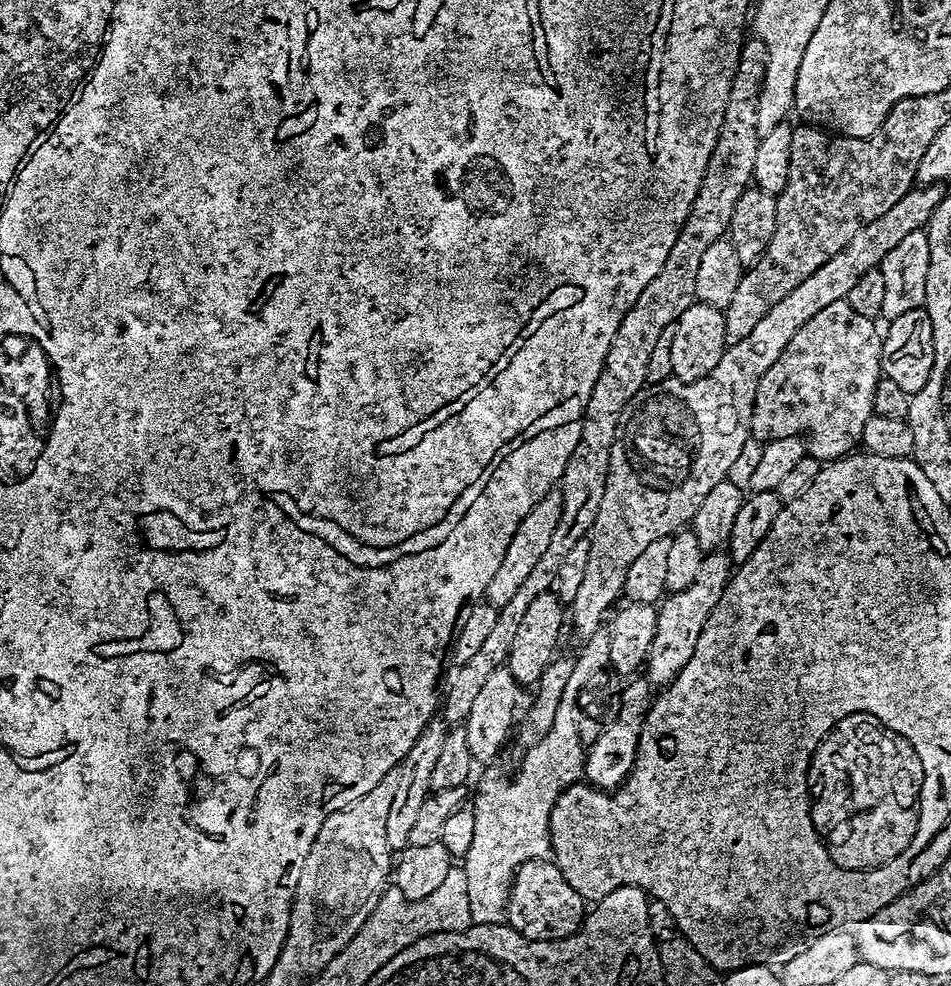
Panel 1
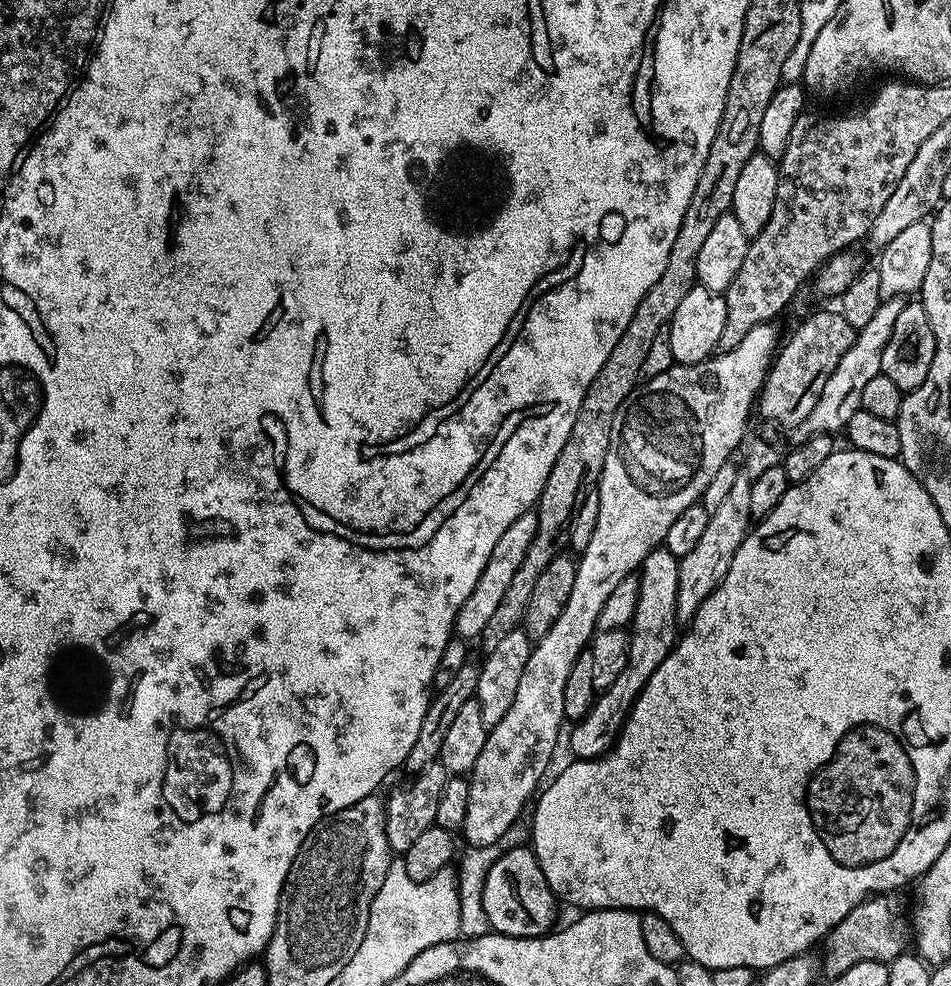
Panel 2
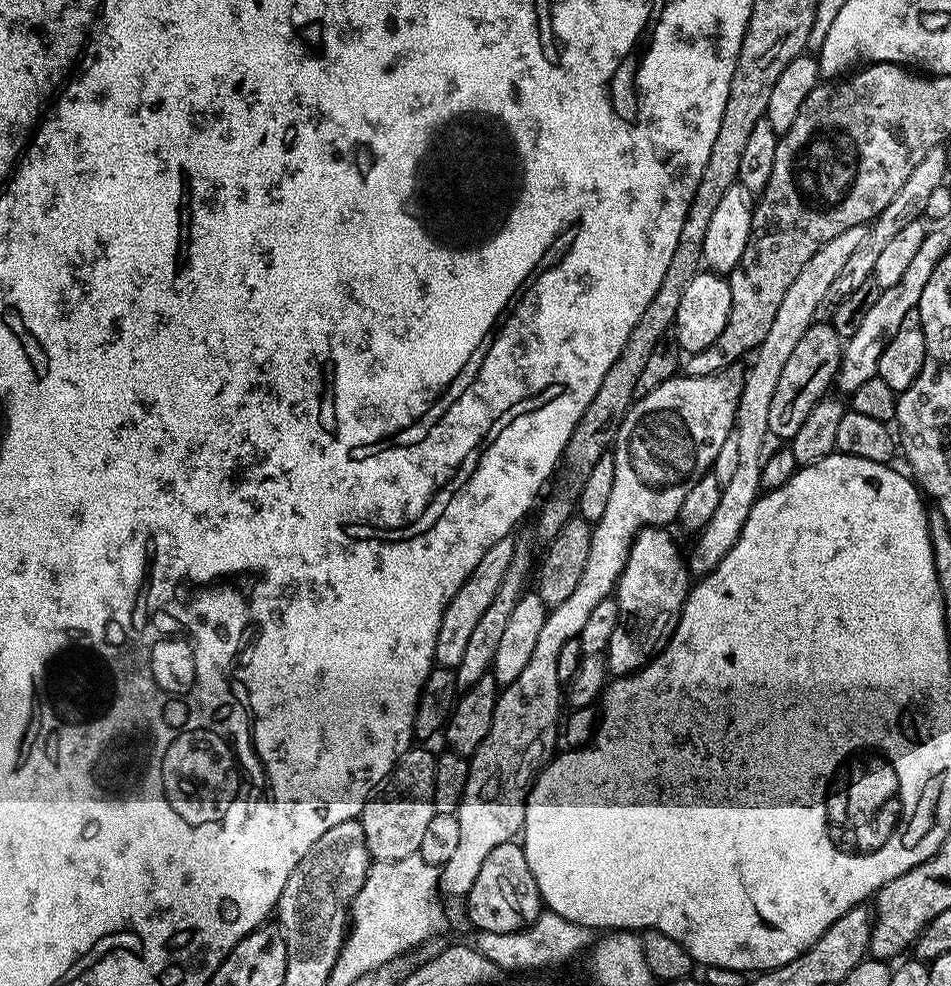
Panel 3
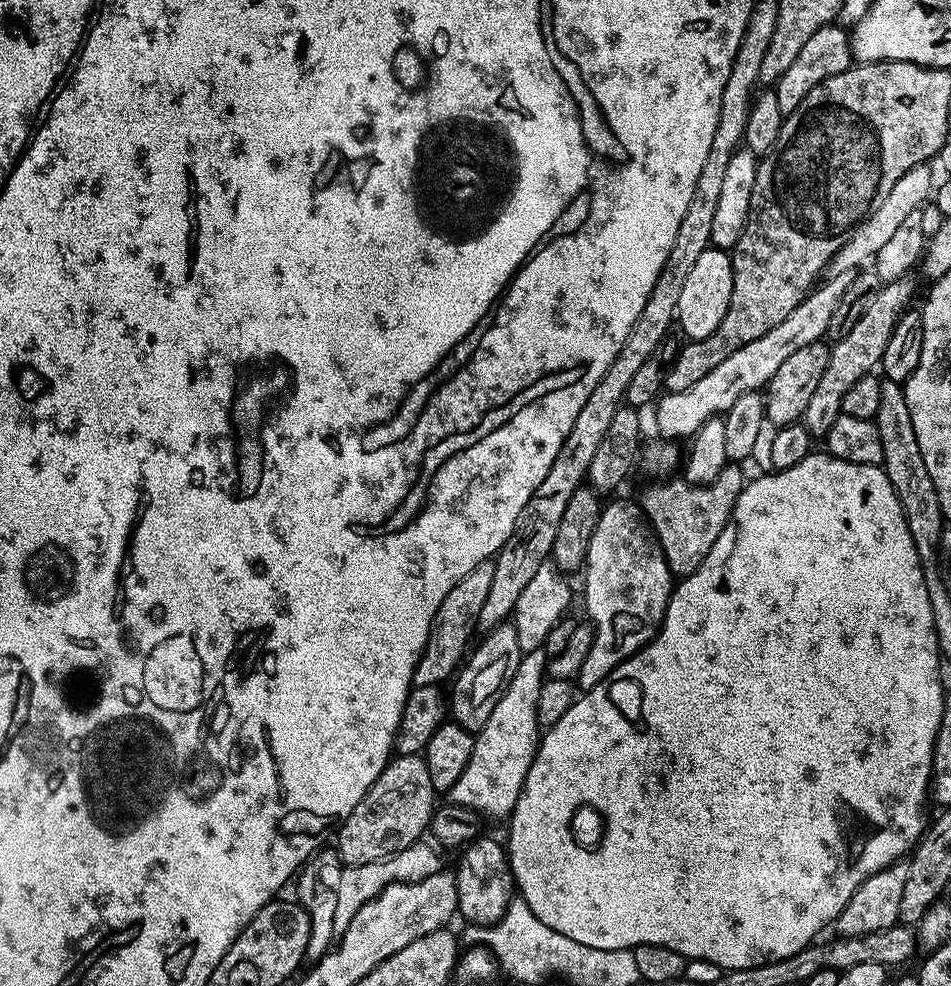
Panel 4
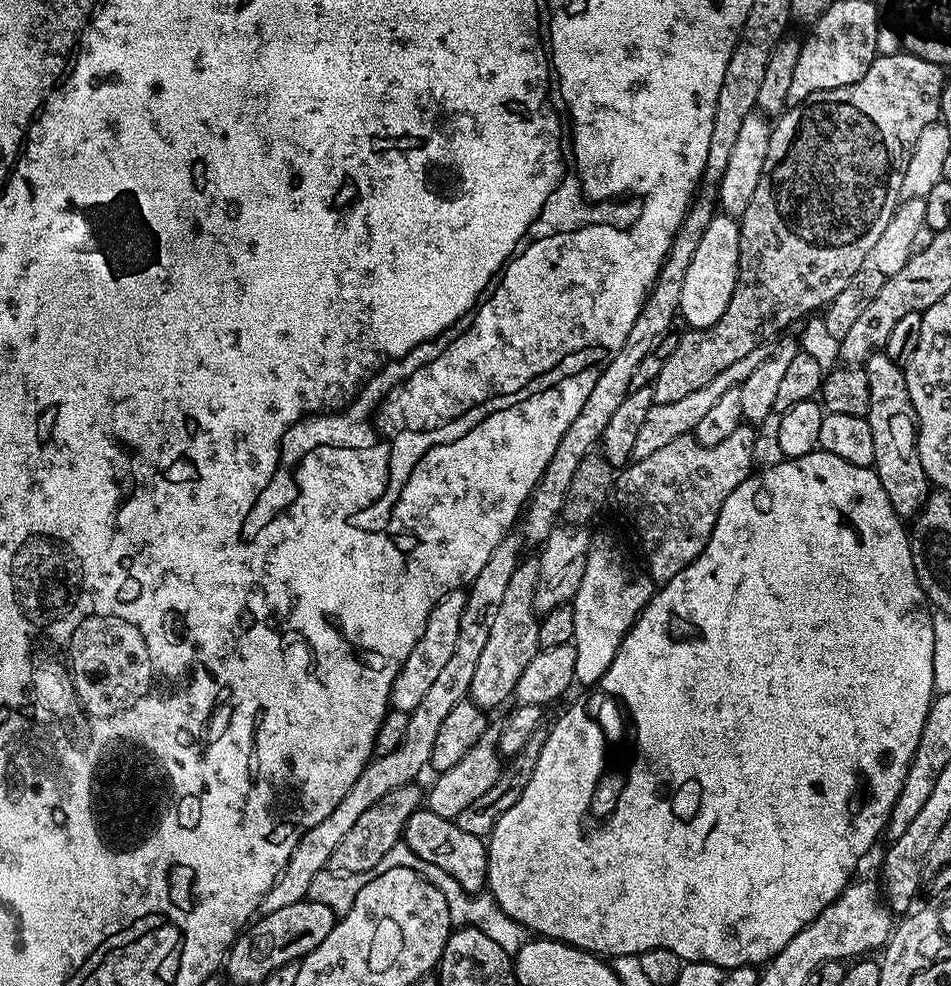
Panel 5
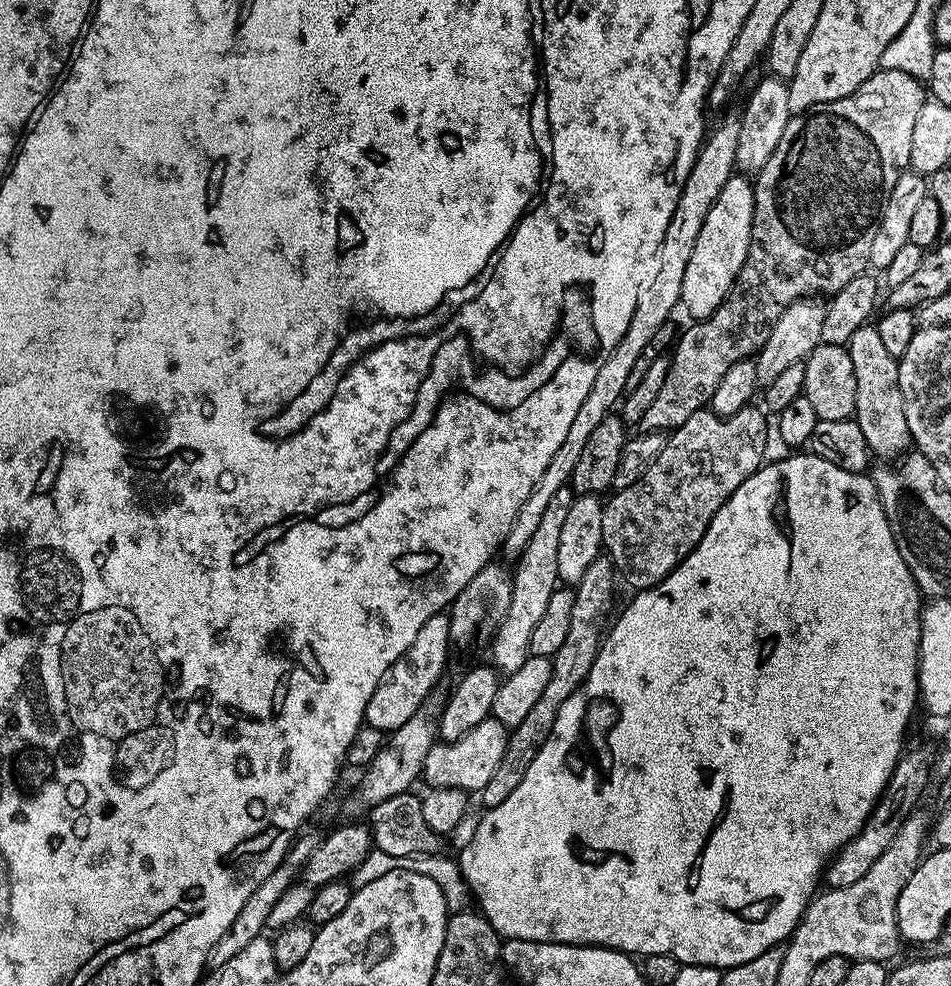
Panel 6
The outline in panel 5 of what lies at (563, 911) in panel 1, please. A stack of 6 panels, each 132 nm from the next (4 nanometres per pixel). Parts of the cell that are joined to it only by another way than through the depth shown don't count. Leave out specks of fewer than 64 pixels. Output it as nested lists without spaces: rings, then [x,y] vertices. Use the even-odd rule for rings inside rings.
[[[427,806],[417,808],[404,823],[402,843],[410,846],[410,850],[414,850],[418,858],[430,862],[430,866],[439,866],[441,870],[446,870],[446,874],[457,880],[464,892],[483,893],[488,882],[488,845],[485,837],[461,830],[455,819],[448,817],[447,820],[444,816],[447,815]]]

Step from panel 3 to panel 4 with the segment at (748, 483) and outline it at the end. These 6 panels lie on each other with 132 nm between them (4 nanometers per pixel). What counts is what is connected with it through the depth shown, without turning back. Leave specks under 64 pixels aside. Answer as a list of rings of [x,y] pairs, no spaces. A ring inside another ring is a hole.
[[[927,163],[916,164],[910,170],[906,170],[906,174],[902,174],[902,178],[898,178],[898,182],[894,182],[894,187],[890,190],[888,197],[882,202],[882,206],[878,206],[878,210],[874,210],[874,214],[867,216],[848,235],[844,245],[834,254],[834,258],[828,263],[826,269],[828,276],[837,276],[847,272],[855,273],[867,265],[864,264],[867,260],[868,263],[875,261],[878,250],[882,250],[882,245],[898,231],[901,222],[909,214],[920,211],[929,203],[930,197],[934,192],[934,179],[932,180],[932,172],[928,167]]]

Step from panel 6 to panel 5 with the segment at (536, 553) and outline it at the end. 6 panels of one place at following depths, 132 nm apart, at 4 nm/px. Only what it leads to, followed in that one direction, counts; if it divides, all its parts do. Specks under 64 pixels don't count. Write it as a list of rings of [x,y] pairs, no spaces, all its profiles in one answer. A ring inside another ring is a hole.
[[[521,559],[520,565],[514,570],[514,575],[510,577],[509,585],[506,586],[506,594],[502,597],[502,606],[498,606],[498,614],[494,614],[494,626],[490,626],[490,639],[486,641],[486,647],[482,649],[482,654],[478,657],[478,666],[474,670],[474,682],[470,682],[468,691],[470,699],[480,708],[493,710],[492,708],[498,707],[499,704],[504,704],[507,700],[511,701],[518,678],[522,678],[522,670],[526,670],[530,658],[534,658],[534,654],[541,649],[538,642],[538,613],[535,602],[539,573],[539,559]]]

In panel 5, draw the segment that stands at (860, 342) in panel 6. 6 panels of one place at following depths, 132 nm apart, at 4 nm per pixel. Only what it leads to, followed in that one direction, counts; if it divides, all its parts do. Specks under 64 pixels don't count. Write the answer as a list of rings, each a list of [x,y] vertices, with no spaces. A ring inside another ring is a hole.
[[[883,350],[873,352],[862,367],[870,386],[870,410],[866,419],[870,422],[870,434],[874,434],[876,473],[896,513],[902,518],[914,518],[928,501],[930,481],[922,470],[922,458],[918,458],[916,415],[910,402],[910,390],[906,390],[904,369]]]

